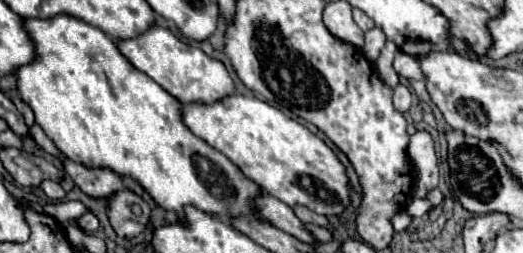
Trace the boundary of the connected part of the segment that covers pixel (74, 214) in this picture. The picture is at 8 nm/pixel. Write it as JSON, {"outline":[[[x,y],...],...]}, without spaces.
{"outline":[[[65,201],[65,203],[47,203],[43,211],[61,223],[65,221],[73,223],[75,219],[79,219],[79,215],[87,213],[87,207],[81,201]]]}

